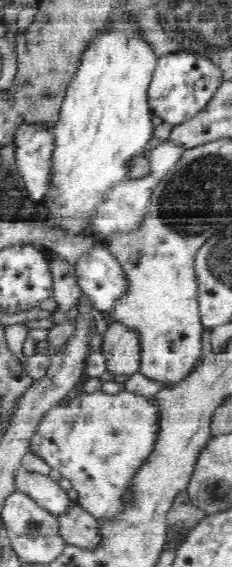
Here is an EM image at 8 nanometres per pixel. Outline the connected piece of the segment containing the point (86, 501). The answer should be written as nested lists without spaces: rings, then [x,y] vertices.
[[[125,390],[115,395],[105,394],[102,391],[86,396],[79,394],[79,396],[76,396],[70,401],[65,399],[59,402],[50,412],[47,412],[40,421],[37,433],[33,436],[30,451],[43,458],[51,469],[59,471],[63,479],[69,479],[69,481],[71,481],[72,488],[78,493],[78,498],[75,503],[80,504],[83,508],[87,509],[87,511],[97,519],[101,519],[101,517],[111,517],[119,511],[119,508],[122,507],[121,495],[125,495],[125,485],[129,483],[129,475],[133,475],[133,471],[135,471],[135,469],[145,461],[146,457],[150,455],[150,448],[153,447],[157,417],[154,417],[154,409],[153,406],[148,405],[148,399],[149,398],[136,396],[135,394]]]

